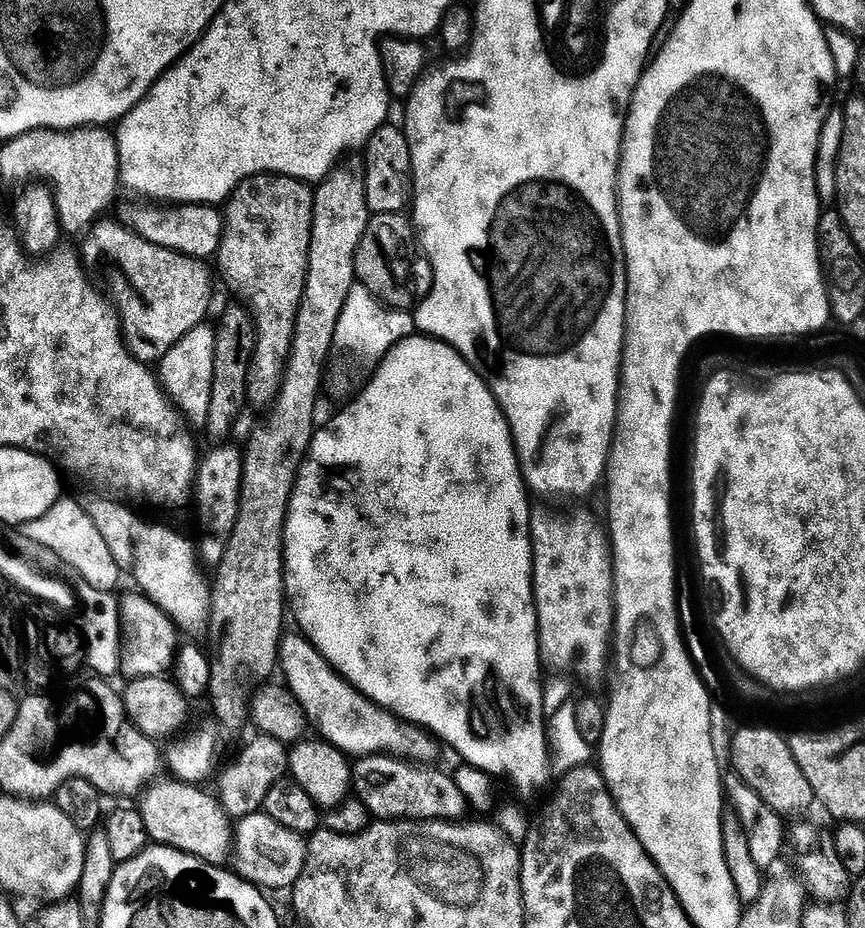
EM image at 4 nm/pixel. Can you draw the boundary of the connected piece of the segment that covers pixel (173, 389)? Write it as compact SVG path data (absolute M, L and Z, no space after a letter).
M201 326L190 330L158 361L158 380L179 415L200 430L207 429L210 414L210 390L214 390L214 354L216 328Z

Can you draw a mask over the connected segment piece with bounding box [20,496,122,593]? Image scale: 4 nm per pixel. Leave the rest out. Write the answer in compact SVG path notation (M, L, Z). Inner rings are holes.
M68 496L61 498L42 518L23 525L20 534L58 552L62 560L77 568L79 575L94 590L113 593L117 591L122 569L118 566L114 554L110 554L110 546L106 546L106 538L102 538L94 520L86 514L79 501L74 502L68 499Z

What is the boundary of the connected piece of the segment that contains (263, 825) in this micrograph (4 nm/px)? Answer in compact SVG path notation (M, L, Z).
M263 810L242 818L234 828L235 871L244 879L252 881L257 888L291 889L298 882L308 857L308 842L294 830L278 826Z

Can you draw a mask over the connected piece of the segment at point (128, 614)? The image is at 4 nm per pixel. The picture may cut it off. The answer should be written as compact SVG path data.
M143 594L128 596L119 601L120 631L124 638L124 653L118 656L119 667L128 678L137 676L162 676L173 671L178 645L181 643L178 625L171 616Z

